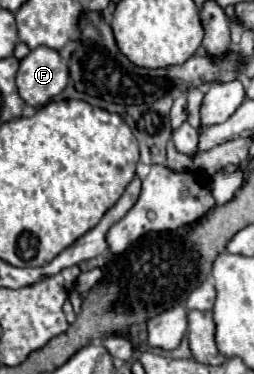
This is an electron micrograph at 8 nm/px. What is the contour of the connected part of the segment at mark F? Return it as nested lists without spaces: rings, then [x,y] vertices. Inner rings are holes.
[[[40,46],[36,50],[30,50],[30,54],[20,60],[20,68],[16,74],[16,86],[26,104],[34,108],[44,106],[46,102],[50,102],[50,98],[58,96],[66,88],[66,84],[68,84],[68,62],[56,50]]]

